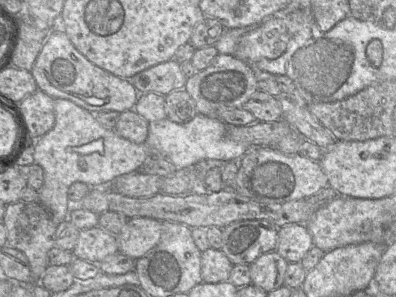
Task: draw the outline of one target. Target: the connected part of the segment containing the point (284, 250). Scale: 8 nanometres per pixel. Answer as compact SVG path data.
M288 224L279 228L275 251L288 263L295 263L301 262L313 245L305 224Z

